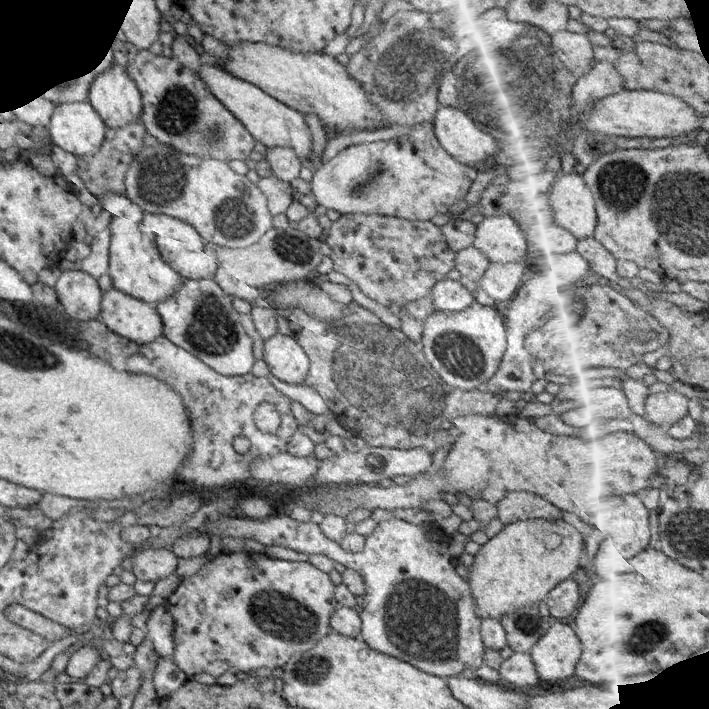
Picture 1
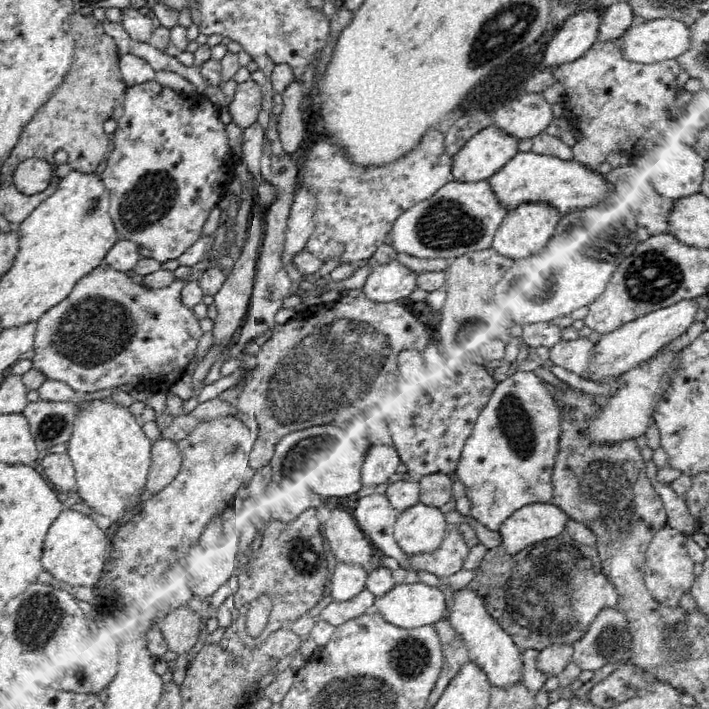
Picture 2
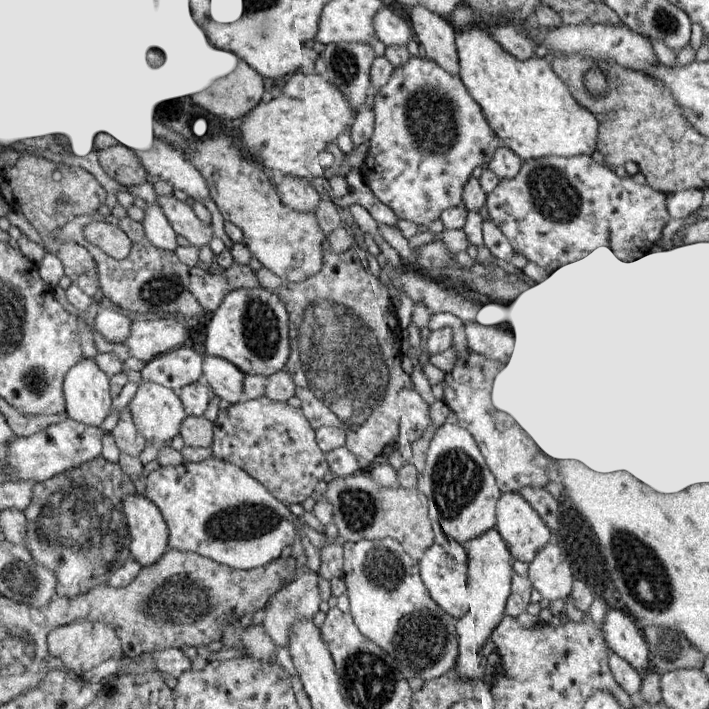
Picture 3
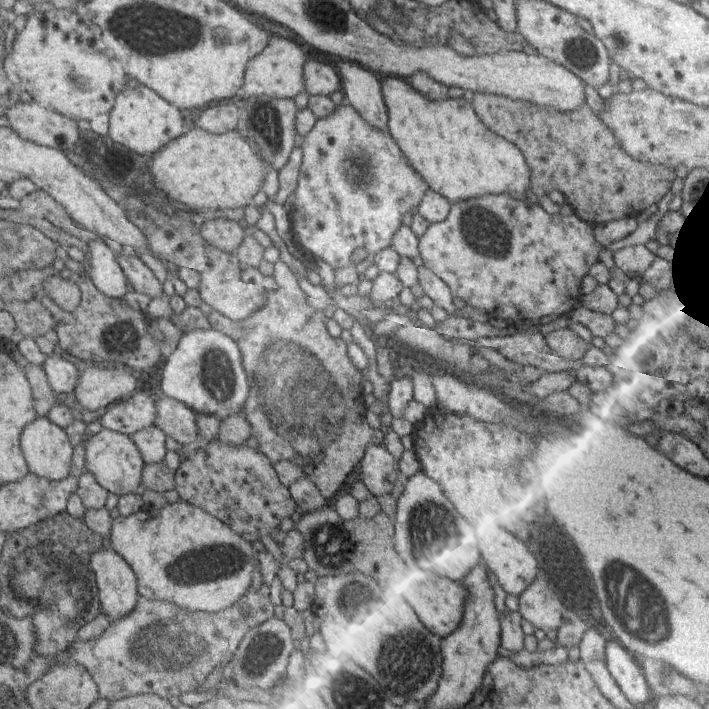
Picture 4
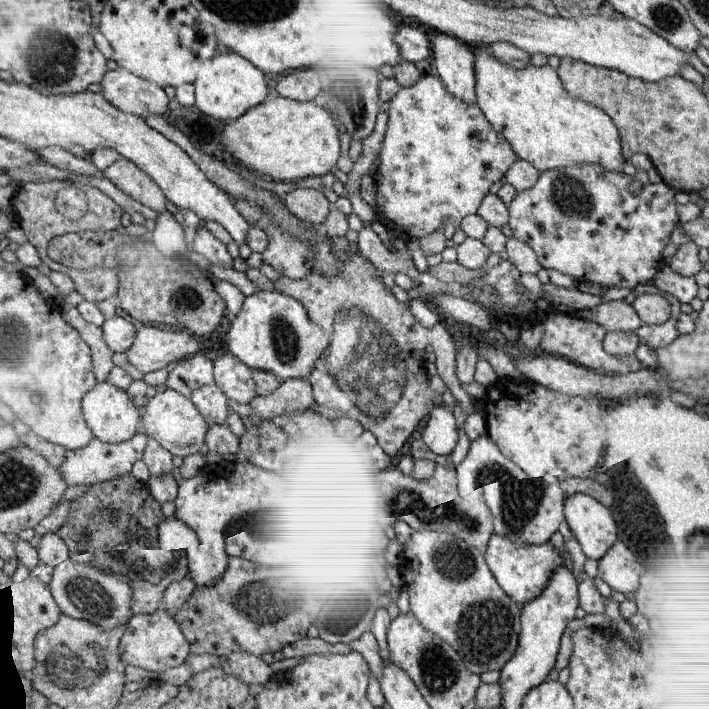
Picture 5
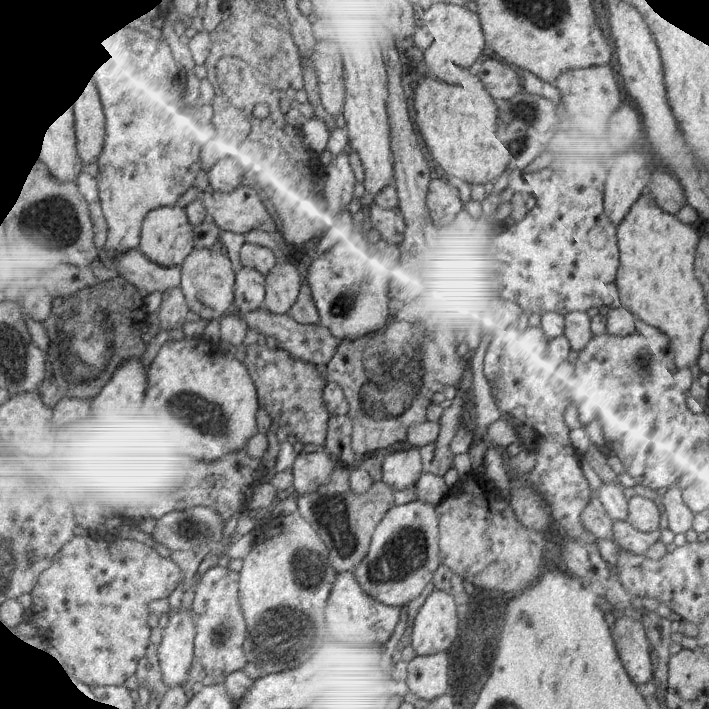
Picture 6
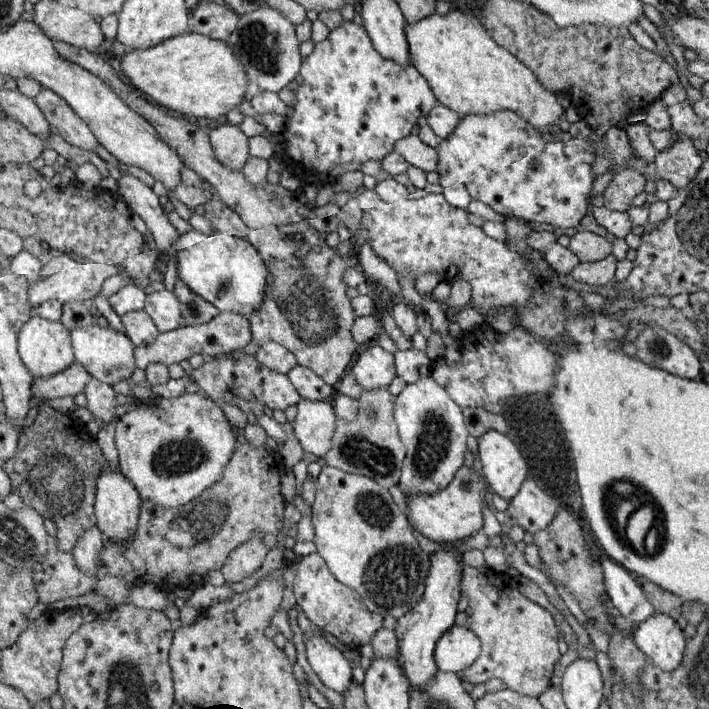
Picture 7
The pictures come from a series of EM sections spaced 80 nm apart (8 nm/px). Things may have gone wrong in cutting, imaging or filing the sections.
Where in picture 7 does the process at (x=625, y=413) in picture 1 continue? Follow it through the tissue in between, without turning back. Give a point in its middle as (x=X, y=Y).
(x=144, y=201)

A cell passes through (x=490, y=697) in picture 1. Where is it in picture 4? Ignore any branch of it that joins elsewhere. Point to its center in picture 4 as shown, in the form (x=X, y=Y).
(x=363, y=89)

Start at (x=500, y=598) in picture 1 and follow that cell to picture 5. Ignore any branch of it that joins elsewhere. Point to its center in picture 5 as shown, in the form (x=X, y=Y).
(x=292, y=140)

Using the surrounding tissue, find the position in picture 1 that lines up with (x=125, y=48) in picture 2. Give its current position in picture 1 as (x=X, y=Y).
(x=149, y=693)

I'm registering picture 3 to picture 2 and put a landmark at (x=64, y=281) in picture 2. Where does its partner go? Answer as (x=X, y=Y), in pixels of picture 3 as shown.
(x=486, y=97)

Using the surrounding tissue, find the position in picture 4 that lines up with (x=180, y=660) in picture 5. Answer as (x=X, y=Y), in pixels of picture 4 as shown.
(x=90, y=704)

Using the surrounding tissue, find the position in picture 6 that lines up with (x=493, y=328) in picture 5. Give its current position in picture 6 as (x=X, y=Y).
(x=513, y=423)

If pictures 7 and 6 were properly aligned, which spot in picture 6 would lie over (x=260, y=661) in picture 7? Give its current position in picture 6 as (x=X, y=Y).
(x=122, y=617)

